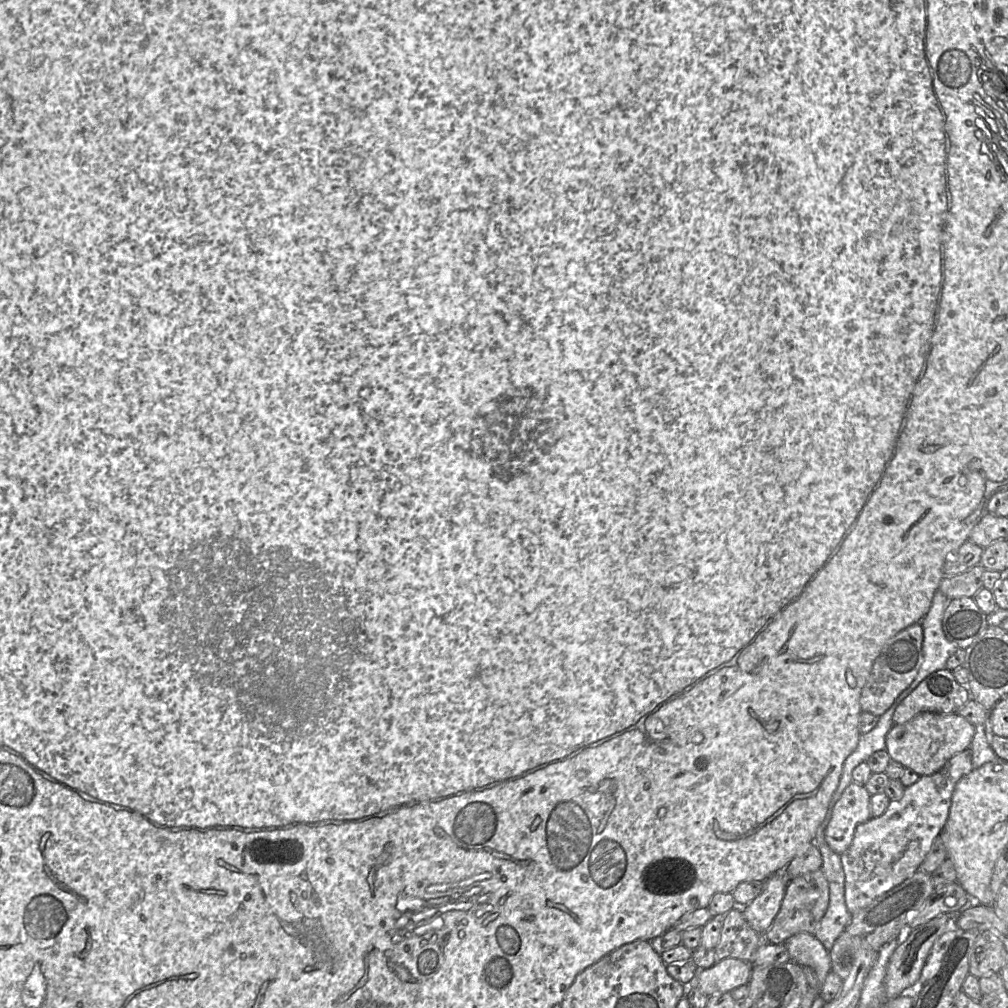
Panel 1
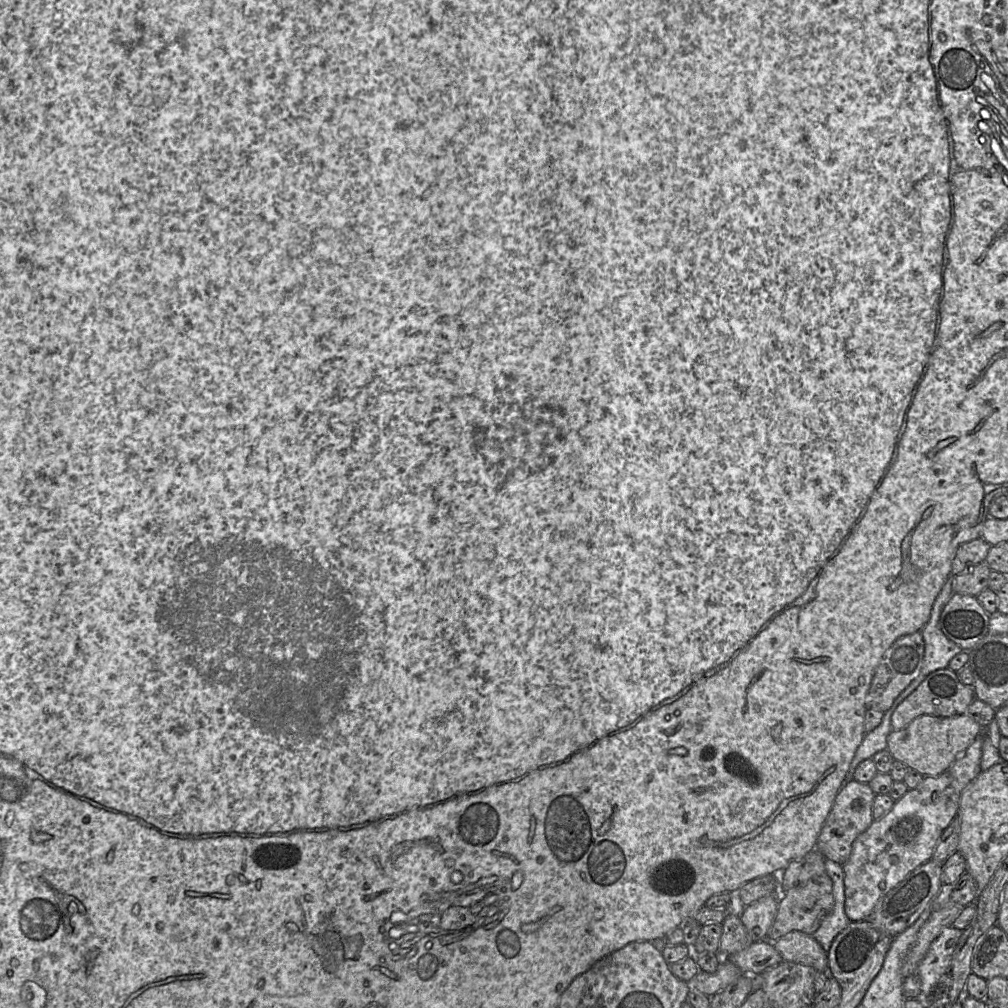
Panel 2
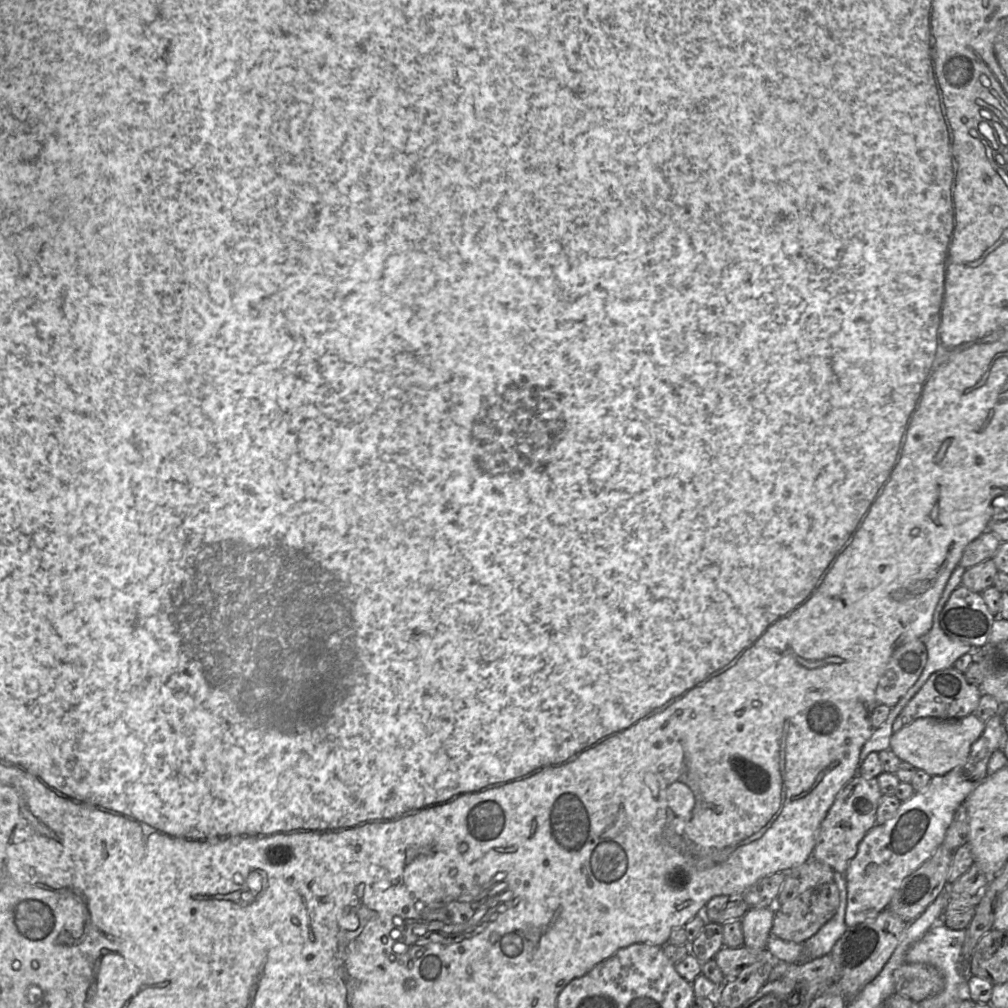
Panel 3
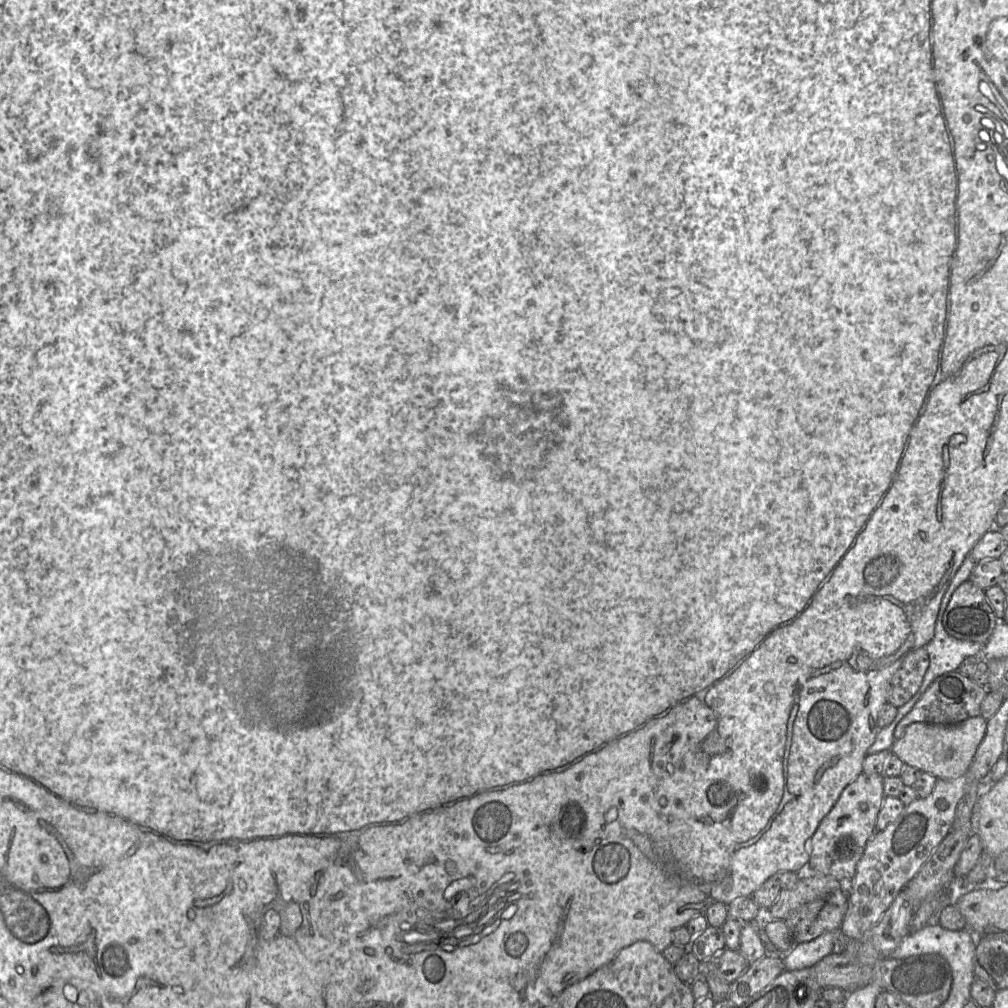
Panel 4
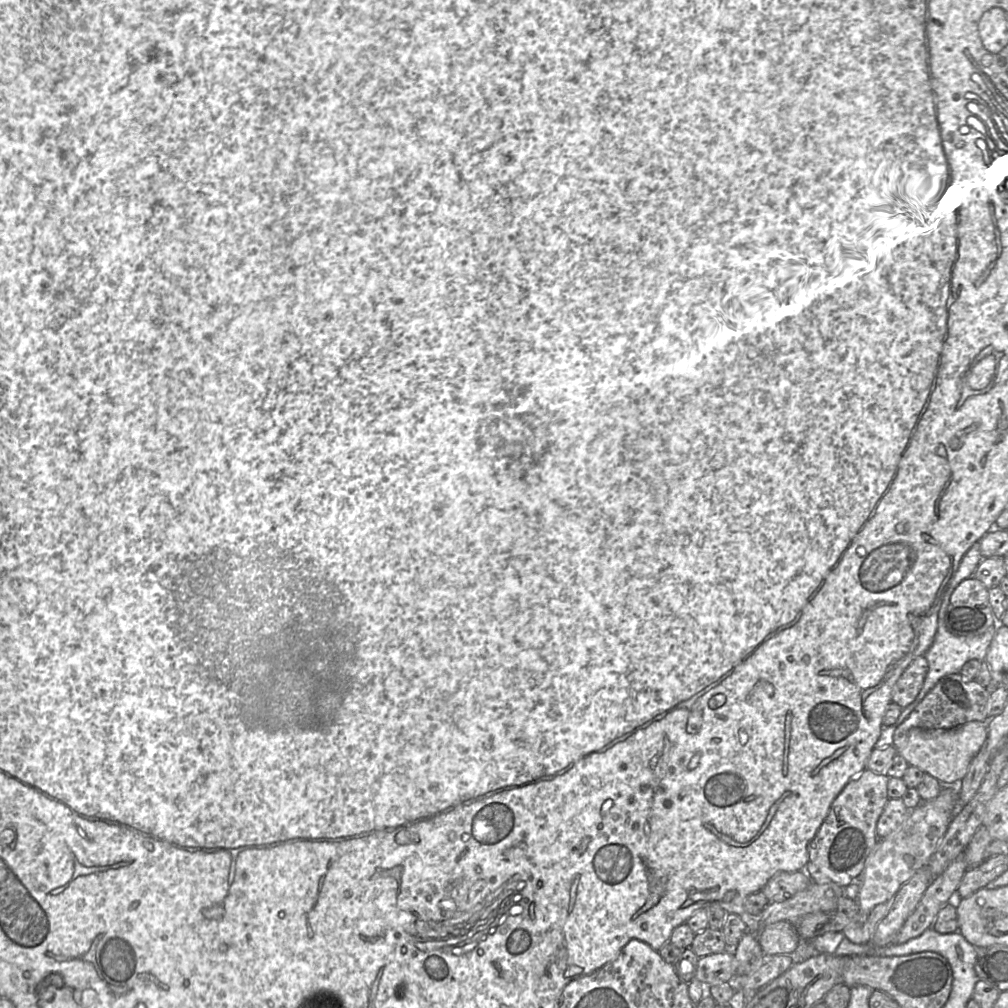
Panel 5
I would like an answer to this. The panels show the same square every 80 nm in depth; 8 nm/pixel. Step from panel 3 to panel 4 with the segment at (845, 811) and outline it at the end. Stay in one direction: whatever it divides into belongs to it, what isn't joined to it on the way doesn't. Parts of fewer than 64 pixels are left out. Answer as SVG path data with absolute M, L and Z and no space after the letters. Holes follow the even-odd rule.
M861 773L842 791L838 801L819 824L810 841L807 870L832 876L838 881L851 880L865 847L876 831L876 821L884 802L882 774Z

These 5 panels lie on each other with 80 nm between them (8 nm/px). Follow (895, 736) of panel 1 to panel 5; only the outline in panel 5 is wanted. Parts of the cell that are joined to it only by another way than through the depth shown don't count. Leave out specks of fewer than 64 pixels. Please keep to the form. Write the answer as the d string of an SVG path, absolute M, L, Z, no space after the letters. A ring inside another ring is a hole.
M970 721L952 729L911 728L905 746L897 752L910 766L936 778L942 785L960 784L969 765L987 740L987 722Z

